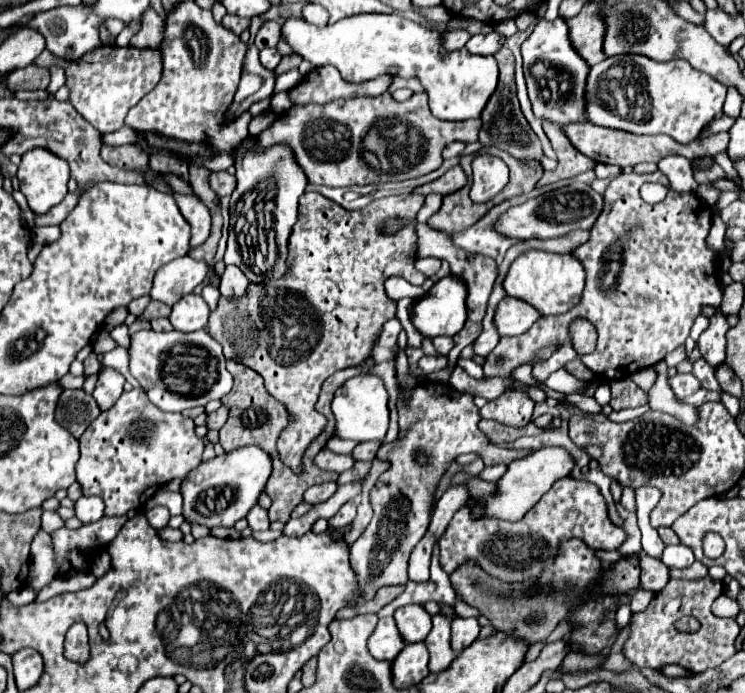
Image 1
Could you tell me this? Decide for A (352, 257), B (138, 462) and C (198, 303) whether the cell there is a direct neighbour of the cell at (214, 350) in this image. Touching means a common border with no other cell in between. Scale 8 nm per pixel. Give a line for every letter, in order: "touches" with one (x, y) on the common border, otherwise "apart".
A: touches (217, 342)
B: touches (155, 405)
C: touches (189, 331)

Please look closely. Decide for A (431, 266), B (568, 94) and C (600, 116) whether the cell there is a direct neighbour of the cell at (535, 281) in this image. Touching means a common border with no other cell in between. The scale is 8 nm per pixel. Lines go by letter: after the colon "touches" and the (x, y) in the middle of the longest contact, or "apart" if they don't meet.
A: apart
B: apart
C: apart

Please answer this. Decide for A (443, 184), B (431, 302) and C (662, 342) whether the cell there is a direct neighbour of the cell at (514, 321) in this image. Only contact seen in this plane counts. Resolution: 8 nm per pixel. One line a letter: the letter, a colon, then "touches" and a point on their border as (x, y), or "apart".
A: apart
B: apart
C: touches (529, 327)

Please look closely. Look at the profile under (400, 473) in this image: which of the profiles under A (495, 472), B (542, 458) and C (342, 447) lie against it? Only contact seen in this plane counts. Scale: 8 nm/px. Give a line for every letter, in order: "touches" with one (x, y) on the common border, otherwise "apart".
A: touches (497, 463)
B: touches (519, 458)
C: apart

